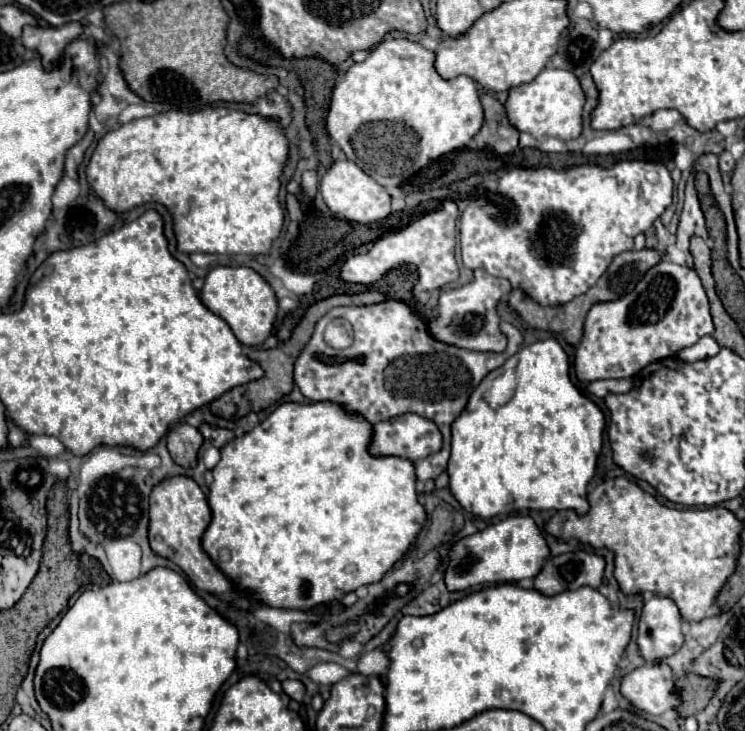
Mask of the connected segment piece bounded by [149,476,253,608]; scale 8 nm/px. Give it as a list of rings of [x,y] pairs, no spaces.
[[[171,476],[163,478],[159,484],[155,484],[149,500],[149,544],[151,550],[171,562],[175,562],[189,580],[211,594],[221,596],[223,600],[233,602],[239,608],[249,608],[253,602],[249,602],[245,596],[235,592],[233,584],[219,572],[219,568],[211,562],[211,558],[201,548],[201,536],[207,530],[211,522],[211,508],[207,504],[205,494],[189,476]]]

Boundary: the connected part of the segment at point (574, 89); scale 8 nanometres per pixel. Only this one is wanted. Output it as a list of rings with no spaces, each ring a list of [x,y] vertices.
[[[545,68],[543,72],[539,72],[535,80],[511,88],[505,100],[507,118],[511,120],[511,126],[515,126],[519,132],[533,134],[537,140],[577,138],[581,134],[583,104],[585,104],[585,96],[577,76],[573,72],[559,68]]]

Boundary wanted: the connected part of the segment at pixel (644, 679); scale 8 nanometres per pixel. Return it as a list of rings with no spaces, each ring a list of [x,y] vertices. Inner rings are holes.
[[[655,662],[635,668],[621,680],[621,694],[639,712],[663,714],[679,706],[679,692],[673,686],[673,672],[667,664]]]

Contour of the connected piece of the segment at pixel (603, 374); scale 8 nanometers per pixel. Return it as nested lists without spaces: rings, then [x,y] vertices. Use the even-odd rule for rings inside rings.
[[[661,260],[645,272],[631,294],[613,302],[595,304],[589,310],[573,368],[581,382],[629,378],[647,364],[693,346],[707,334],[713,334],[713,322],[699,276],[691,268]]]

